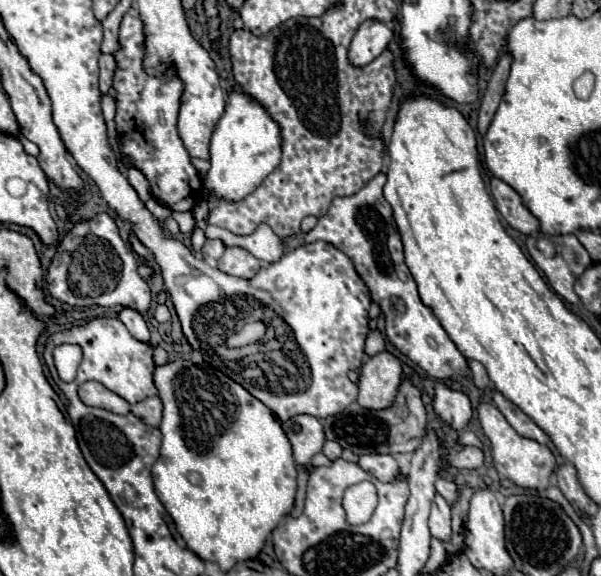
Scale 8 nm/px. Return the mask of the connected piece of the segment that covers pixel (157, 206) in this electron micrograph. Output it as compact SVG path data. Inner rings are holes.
M149 199L149 201L147 201L147 209L151 209L151 213L153 213L161 223L171 215L171 209L169 209L169 207L165 207L163 203L155 201L155 199Z

